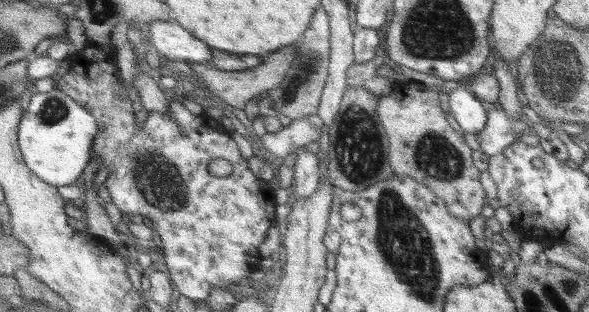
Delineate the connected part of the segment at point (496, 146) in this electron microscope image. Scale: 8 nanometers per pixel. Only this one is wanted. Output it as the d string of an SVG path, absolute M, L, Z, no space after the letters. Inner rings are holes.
M490 105L491 112L486 128L477 134L481 150L488 156L502 153L516 140L516 134L532 131L532 124L523 121L512 122L505 110L497 105Z

